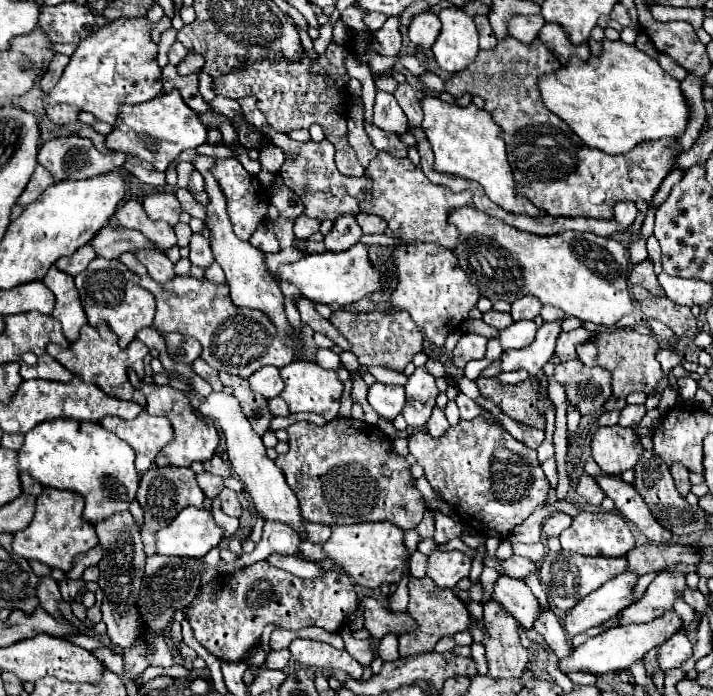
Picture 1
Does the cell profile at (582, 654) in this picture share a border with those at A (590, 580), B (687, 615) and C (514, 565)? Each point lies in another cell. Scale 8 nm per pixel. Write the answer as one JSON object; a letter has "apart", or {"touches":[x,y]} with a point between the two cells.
{"A":"apart","B":{"touches":[679,617]},"C":"apart"}

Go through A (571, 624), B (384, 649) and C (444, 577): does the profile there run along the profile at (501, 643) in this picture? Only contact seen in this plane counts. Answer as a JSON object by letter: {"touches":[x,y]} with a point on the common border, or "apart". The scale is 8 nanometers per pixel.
{"A":"apart","B":"apart","C":"apart"}

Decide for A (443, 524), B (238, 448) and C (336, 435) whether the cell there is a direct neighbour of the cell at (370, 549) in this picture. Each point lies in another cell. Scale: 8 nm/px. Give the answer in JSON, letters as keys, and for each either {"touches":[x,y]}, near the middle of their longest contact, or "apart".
{"A":"apart","B":{"touches":[323,551]},"C":{"touches":[370,521]}}

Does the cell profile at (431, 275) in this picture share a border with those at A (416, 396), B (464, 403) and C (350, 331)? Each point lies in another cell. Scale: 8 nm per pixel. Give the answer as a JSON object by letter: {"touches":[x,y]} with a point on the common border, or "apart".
{"A":"apart","B":"apart","C":{"touches":[413,321]}}

